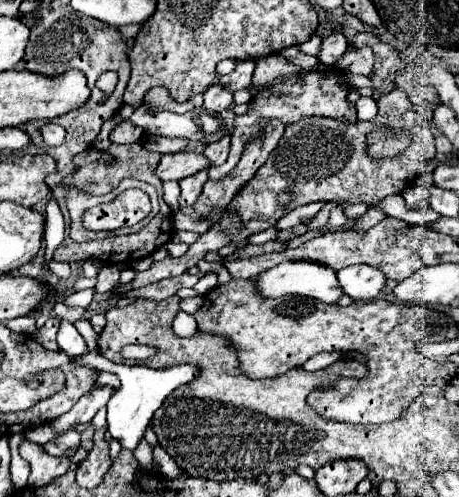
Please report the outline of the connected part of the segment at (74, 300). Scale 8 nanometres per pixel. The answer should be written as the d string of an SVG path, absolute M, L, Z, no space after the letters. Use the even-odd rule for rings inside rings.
M81 290L81 292L75 292L75 294L67 296L63 302L65 302L67 306L83 306L83 308L87 308L87 306L91 304L93 292L95 292L95 290Z

